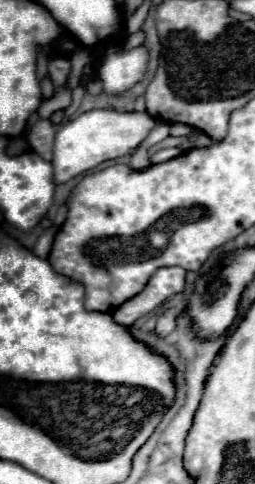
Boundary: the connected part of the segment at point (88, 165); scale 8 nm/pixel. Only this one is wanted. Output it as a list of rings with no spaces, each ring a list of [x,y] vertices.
[[[94,109],[82,113],[72,123],[60,127],[60,131],[56,133],[54,157],[52,157],[54,183],[62,185],[80,173],[98,167],[102,161],[132,153],[148,137],[152,127],[154,127],[154,119],[146,111],[120,113],[114,109]]]

